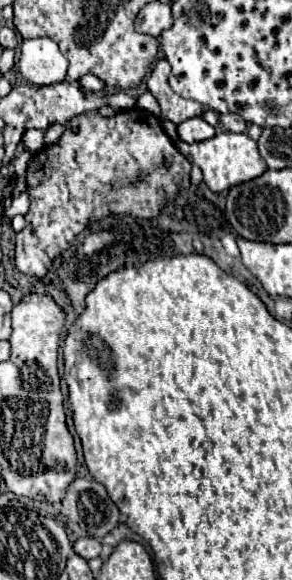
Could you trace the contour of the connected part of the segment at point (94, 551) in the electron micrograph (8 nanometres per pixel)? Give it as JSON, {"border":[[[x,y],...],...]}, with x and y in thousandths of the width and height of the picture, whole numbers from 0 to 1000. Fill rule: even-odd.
{"border":[[[284,926],[284,929],[264,929],[257,940],[250,940],[257,953],[277,957],[284,964],[318,964],[318,960],[339,960],[346,953],[346,936],[339,929],[325,926]]]}

